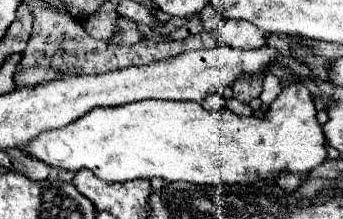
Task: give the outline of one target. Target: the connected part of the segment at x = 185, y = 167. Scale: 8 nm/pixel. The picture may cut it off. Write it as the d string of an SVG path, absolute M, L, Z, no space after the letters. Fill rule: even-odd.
M289 84L271 102L263 118L237 116L229 108L219 112L205 110L199 102L165 102L165 100L141 100L115 108L95 108L81 120L67 124L59 130L41 132L33 138L25 152L37 160L77 172L89 168L107 182L127 182L135 178L163 178L167 182L191 182L191 184L257 184L265 182L281 172L307 174L315 166L327 160L327 140L321 124L315 116L311 92L303 84Z

